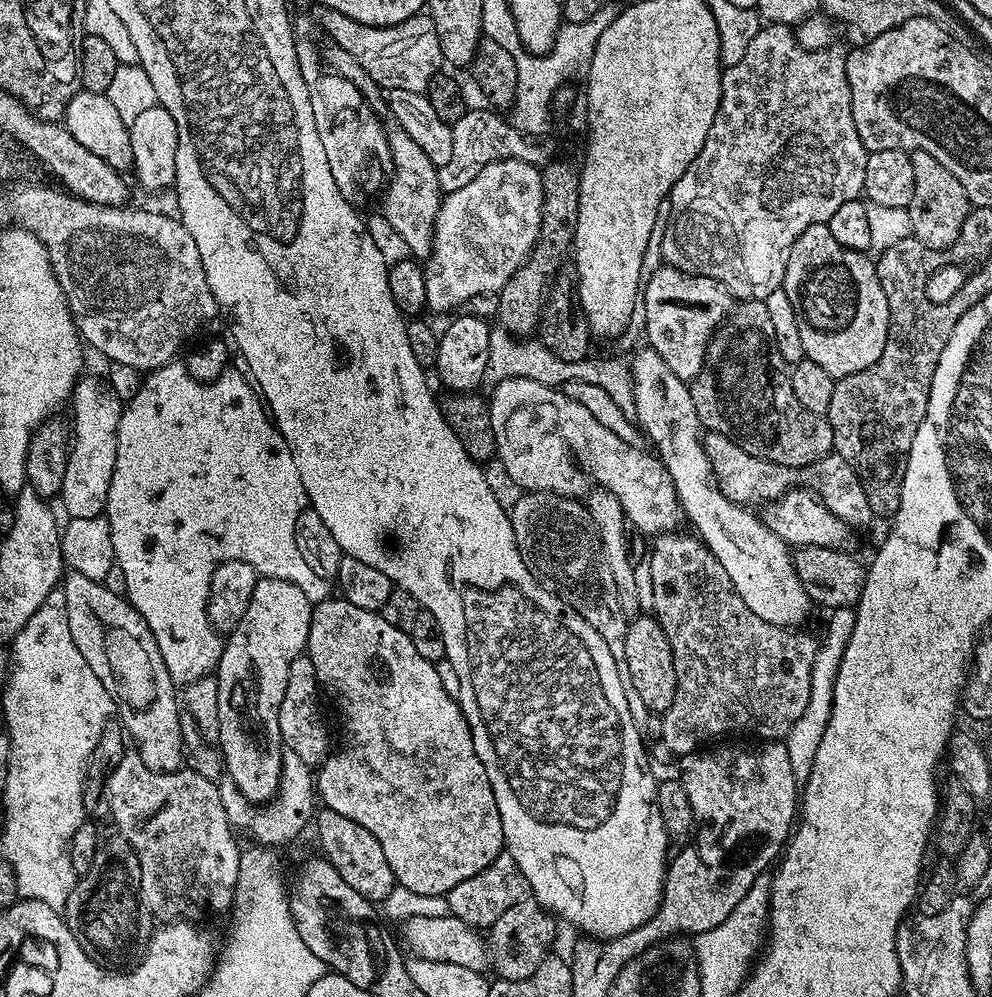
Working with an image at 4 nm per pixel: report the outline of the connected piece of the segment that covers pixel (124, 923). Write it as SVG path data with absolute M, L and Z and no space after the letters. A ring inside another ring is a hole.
M109 830L101 835L98 850L94 850L94 862L90 870L77 879L62 915L78 946L82 946L86 955L101 968L128 970L144 959L154 923L140 899L140 863L121 832Z

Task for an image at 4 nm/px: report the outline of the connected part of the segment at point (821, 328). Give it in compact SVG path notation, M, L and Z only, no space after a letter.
M827 224L802 230L788 252L782 287L798 314L802 350L810 362L818 362L826 374L837 378L874 366L886 350L888 299L882 294L875 263L868 258L842 246Z

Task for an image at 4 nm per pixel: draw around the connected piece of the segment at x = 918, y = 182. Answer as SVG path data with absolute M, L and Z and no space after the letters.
M926 150L911 153L914 162L914 198L910 198L908 217L912 227L912 235L930 250L939 252L950 249L958 242L958 234L962 234L962 226L970 211L970 203L962 183L938 158L926 154Z

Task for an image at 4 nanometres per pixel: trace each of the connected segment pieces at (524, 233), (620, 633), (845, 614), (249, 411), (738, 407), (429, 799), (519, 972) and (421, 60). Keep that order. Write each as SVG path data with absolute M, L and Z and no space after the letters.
M503 160L486 166L478 178L459 190L447 193L441 199L440 209L432 231L432 252L423 261L426 278L426 308L432 312L448 312L459 309L466 298L487 292L499 293L508 279L524 264L525 258L536 244L542 222L542 178L541 169L535 164L521 160Z
M524 492L517 498L516 505L511 505L510 515L522 562L526 562L532 577L547 592L561 596L585 622L602 634L602 642L606 642L610 654L614 654L618 678L627 682L630 665L626 663L626 630L630 620L618 602L618 586L614 586L614 574L610 574L600 535L587 507L570 496Z
M838 607L833 609L829 616L826 638L821 641L815 654L814 666L811 667L810 700L808 700L802 716L794 722L794 726L791 727L784 739L790 759L790 768L797 783L800 784L804 783L809 776L814 754L817 753L818 742L821 741L822 734L829 722L833 702L833 686L837 680L841 656L845 653L845 648L854 632L856 611L853 607Z
M180 362L164 364L161 368L149 371L143 377L140 390L127 401L123 409L121 421L118 422L117 442L117 461L114 463L114 474L104 508L114 546L115 565L121 568L125 578L124 596L153 632L170 678L176 686L187 686L209 675L220 663L224 649L221 633L208 621L208 595L210 578L216 567L224 560L236 560L236 504L240 504L240 512L244 512L244 504L248 504L248 512L252 512L252 508L256 508L256 512L292 512L292 508L296 508L296 500L300 500L302 478L298 474L298 466L294 466L294 454L290 446L286 446L282 434L270 419L270 413L257 389L250 383L249 377L235 370L227 370L207 384L192 379L185 365Z
M742 300L733 307L728 319L716 329L708 343L702 370L690 384L694 410L708 432L717 432L733 440L742 450L763 460L787 468L805 468L829 455L834 448L834 434L827 416L802 410L794 394L790 366L778 354L774 342L774 325L762 300Z
M329 598L313 607L306 655L314 662L317 680L327 691L329 688L336 695L336 704L344 715L344 728L348 731L340 749L337 752L335 749L325 758L314 776L315 789L323 807L338 810L338 814L358 822L358 826L366 826L366 830L370 830L370 834L378 838L378 846L382 846L383 852L386 853L386 862L390 862L390 870L394 870L397 885L406 890L414 890L414 894L444 896L451 888L458 886L458 882L466 882L466 878L474 878L474 874L489 868L494 858L498 858L500 853L505 851L498 802L494 802L490 778L474 750L474 738L460 709L459 699L446 694L446 686L442 686L442 678L438 678L436 665L422 658L418 650L414 650L414 642L407 632L398 630L398 626L390 626L390 622L386 622L386 618L382 618L379 612L362 610L362 606L354 606L354 602L343 598Z
M531 898L520 900L514 906L510 906L510 910L506 910L506 914L502 914L502 918L498 918L487 929L486 943L490 953L490 964L494 969L495 975L501 980L521 980L522 978L530 978L530 974L534 974L534 970L538 970L538 966L542 966L544 959L553 951L552 943L556 940L556 924L557 917L551 912L544 911L539 902Z
M317 3L314 10L314 20L317 25L324 27L335 47L346 50L366 74L381 89L410 90L411 92L427 93L430 78L441 71L444 55L438 42L438 30L434 30L432 17L427 14L411 16L406 22L398 22L394 26L375 28L362 22L354 22L346 18L346 14L338 14L338 10L330 10Z

